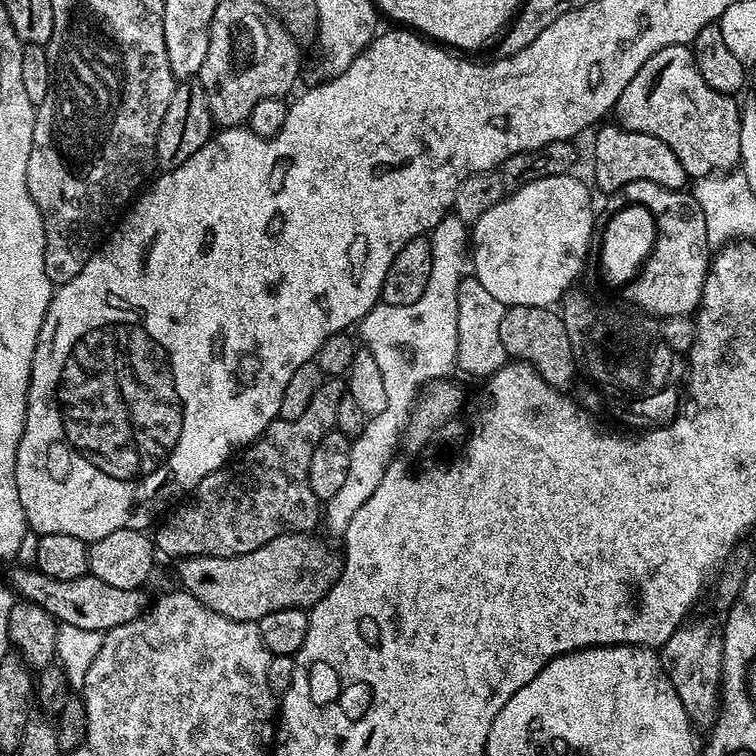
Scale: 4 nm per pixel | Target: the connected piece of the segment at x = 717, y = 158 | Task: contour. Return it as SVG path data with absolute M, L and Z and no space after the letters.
M671 44L658 54L646 58L642 70L630 78L630 86L622 90L614 109L615 119L620 127L634 130L642 134L650 134L654 138L662 138L670 150L674 150L674 158L682 162L689 178L699 178L713 174L723 174L735 169L740 163L740 109L739 103L731 95L719 93L711 89L703 80L695 64L693 49L687 44Z

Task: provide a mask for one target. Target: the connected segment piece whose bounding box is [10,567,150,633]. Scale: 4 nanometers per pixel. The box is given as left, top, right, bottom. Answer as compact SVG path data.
M16 568L12 572L10 584L15 595L29 600L31 604L42 606L42 610L49 612L60 624L106 633L111 628L126 626L126 622L134 622L150 607L150 599L148 600L144 588L118 590L118 586L109 586L90 574L73 580L52 580L41 572L28 568Z

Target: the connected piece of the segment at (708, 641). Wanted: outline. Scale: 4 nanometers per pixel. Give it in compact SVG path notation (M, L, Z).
M696 620L677 628L675 634L659 649L658 655L665 674L670 678L689 720L697 729L711 729L716 722L720 702L720 675L722 674L722 628L719 623Z

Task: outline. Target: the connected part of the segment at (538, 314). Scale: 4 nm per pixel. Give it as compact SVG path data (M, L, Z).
M505 307L502 326L498 326L498 334L502 338L505 353L513 361L530 365L546 381L568 380L572 376L572 371L577 371L578 364L572 355L566 326L563 325L561 317L551 307Z

